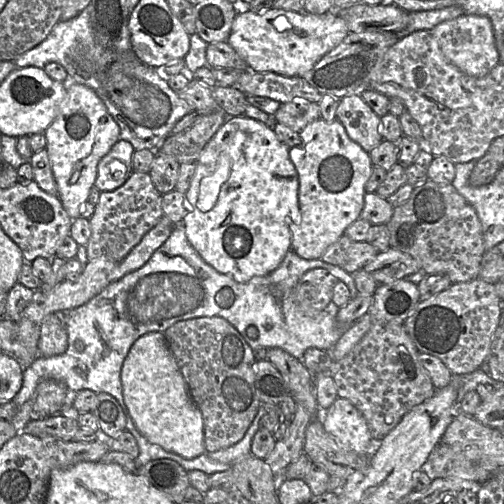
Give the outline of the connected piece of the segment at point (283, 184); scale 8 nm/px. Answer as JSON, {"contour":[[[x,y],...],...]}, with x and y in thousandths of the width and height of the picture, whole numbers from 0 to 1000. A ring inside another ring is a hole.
{"contour":[[[458,232],[411,284],[389,321],[387,345],[367,385],[371,423],[365,429],[363,442],[369,450],[371,474],[409,522],[433,540],[458,548],[474,562],[486,562],[504,548],[526,548],[542,540],[556,528],[577,494],[581,454],[595,440],[597,421],[593,411],[593,353],[575,315],[573,300],[575,294],[550,274],[542,248],[528,248],[492,232]]]}

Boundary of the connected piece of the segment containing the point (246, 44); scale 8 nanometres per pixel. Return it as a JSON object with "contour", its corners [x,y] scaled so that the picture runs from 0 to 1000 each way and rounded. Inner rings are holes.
{"contour":[[[538,16],[526,24],[492,20],[472,28],[450,83],[498,141],[599,153],[692,65],[687,42],[667,22],[627,30]]]}

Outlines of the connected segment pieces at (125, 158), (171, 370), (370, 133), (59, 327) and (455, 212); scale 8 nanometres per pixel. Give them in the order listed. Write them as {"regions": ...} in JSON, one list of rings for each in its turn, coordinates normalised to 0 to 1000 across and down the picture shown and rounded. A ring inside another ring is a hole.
{"regions":[[[[238,276],[202,313],[187,369],[202,379],[224,379],[242,369],[266,341],[262,313],[264,288]]],[[[300,659],[278,669],[262,685],[240,732],[246,796],[274,855],[300,879],[335,897],[381,911],[409,897],[403,827],[381,792],[373,764],[341,702],[325,661]]],[[[716,188],[677,194],[667,236],[681,246],[694,276],[728,302],[760,280],[754,264],[756,234],[742,224]]],[[[109,619],[87,629],[81,643],[75,694],[79,706],[111,706],[135,690],[135,665],[125,641],[125,623]]],[[[849,355],[821,371],[813,393],[782,411],[766,448],[774,490],[825,514],[839,544],[881,544],[897,562],[950,552],[956,510],[964,498],[956,444],[942,415],[897,363]]]]}

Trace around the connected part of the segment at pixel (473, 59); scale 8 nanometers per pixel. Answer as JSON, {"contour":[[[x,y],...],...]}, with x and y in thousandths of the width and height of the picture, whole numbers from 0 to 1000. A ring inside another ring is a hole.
{"contour":[[[919,28],[875,44],[853,63],[867,79],[883,115],[931,151],[958,153],[992,125],[978,50],[964,32]]]}

